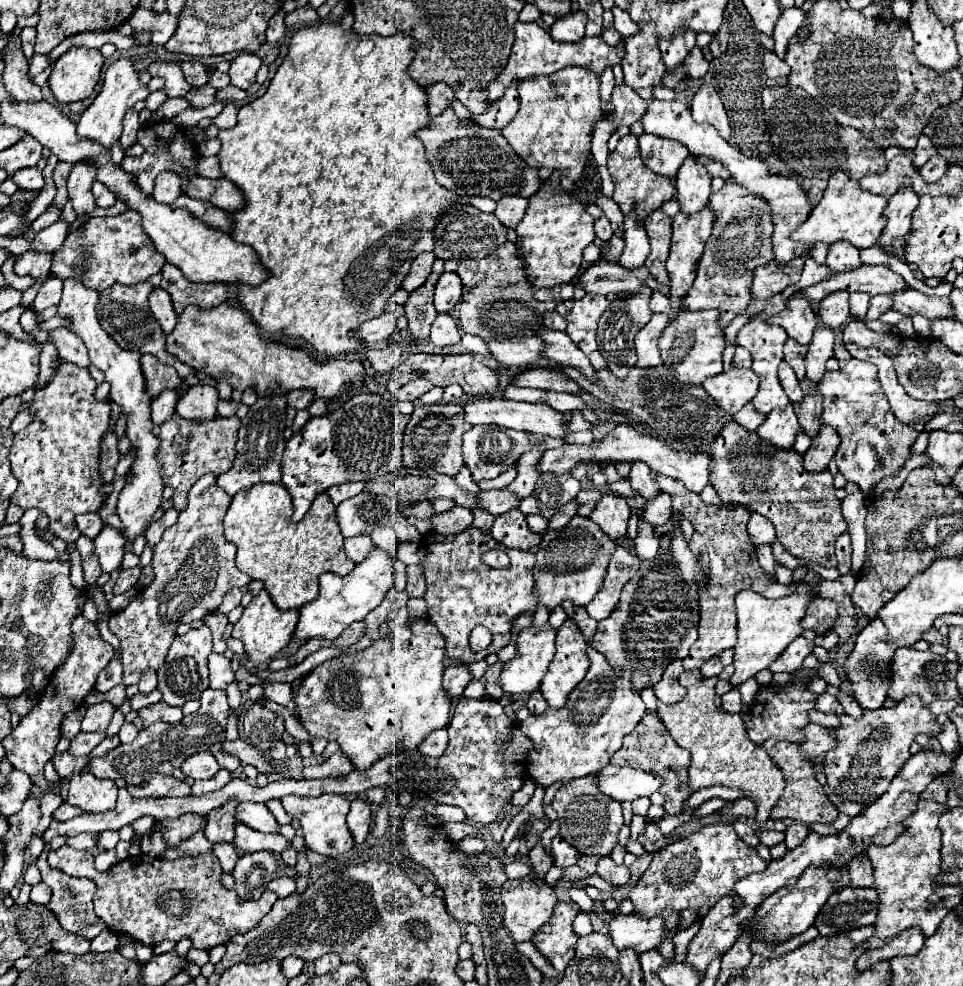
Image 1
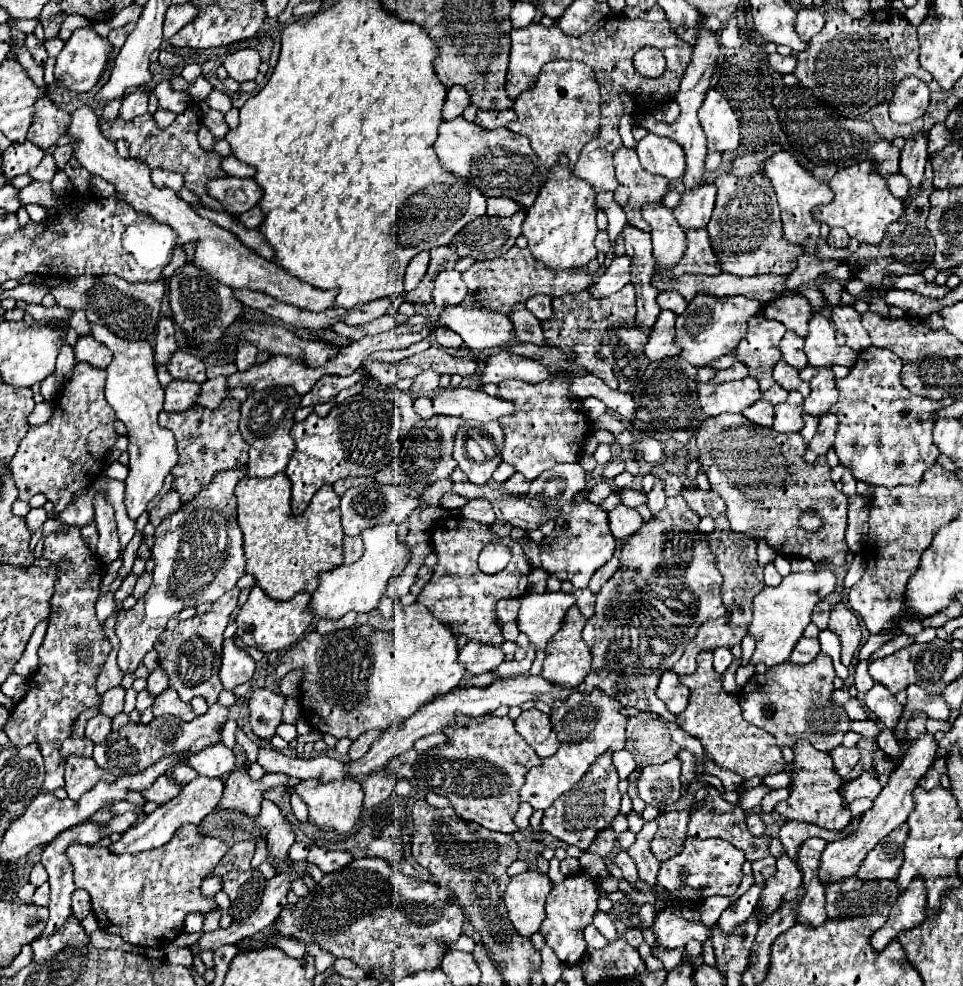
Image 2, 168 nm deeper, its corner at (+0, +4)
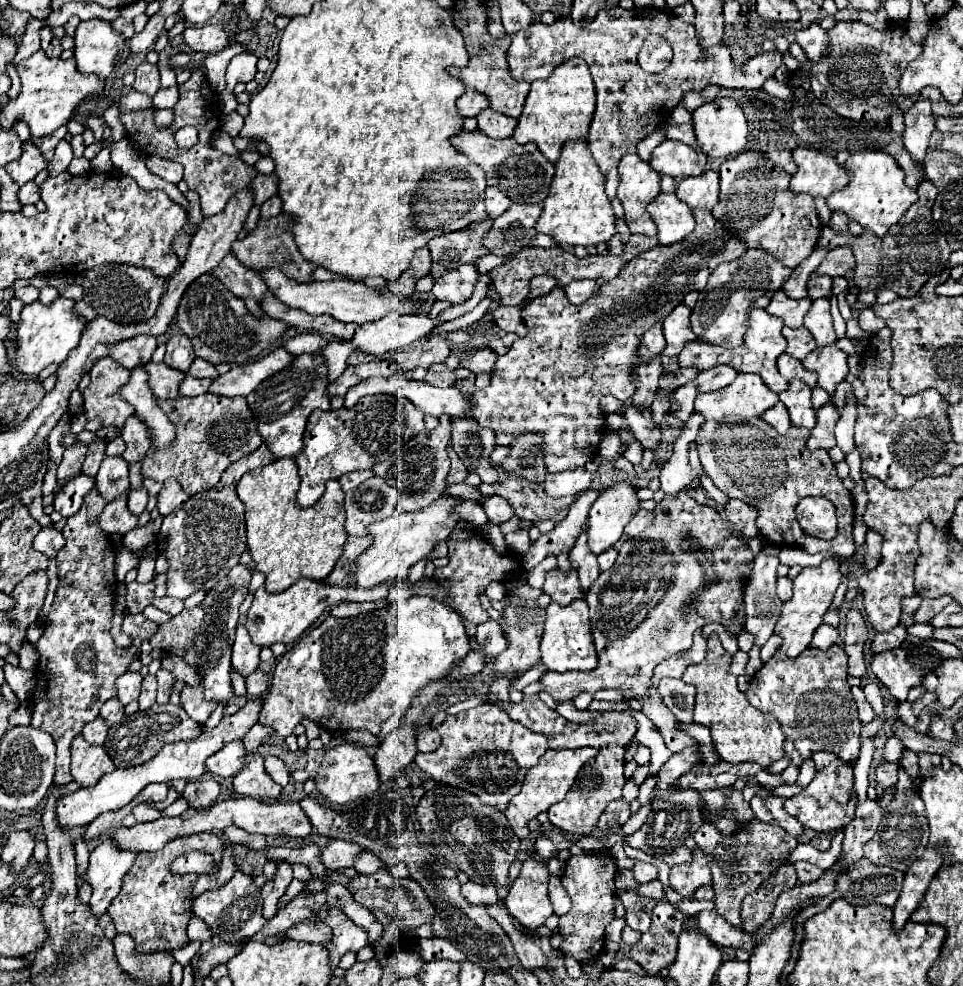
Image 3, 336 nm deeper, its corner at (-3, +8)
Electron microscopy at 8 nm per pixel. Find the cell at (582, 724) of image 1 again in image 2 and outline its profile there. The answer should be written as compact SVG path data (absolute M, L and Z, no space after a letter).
M594 689L592 693L572 693L568 701L556 701L550 713L550 723L560 737L560 747L552 757L544 757L538 767L532 767L526 773L526 783L520 789L522 801L528 801L534 809L546 811L554 799L584 777L596 757L606 751L624 749L626 723L630 717L624 715L622 709L624 705L608 697L602 689Z

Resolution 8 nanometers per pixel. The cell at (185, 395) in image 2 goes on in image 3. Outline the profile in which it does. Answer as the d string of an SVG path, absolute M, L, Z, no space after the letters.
M147 363L145 365L149 375L149 387L157 399L173 399L179 395L179 383L183 381L185 373L167 367L165 363Z

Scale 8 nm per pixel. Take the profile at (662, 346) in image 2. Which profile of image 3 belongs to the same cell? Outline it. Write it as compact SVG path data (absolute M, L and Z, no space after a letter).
M679 305L665 317L663 335L665 335L667 347L663 355L679 355L683 345L695 339L695 333L689 327L689 315L691 315L691 309L685 305Z

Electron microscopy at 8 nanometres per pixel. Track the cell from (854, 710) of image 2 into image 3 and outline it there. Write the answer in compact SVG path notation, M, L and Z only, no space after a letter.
M855 687L855 689L853 689L853 697L855 697L857 707L859 707L859 719L861 719L861 723L869 723L869 721L873 721L873 719L875 719L875 711L873 711L871 703L865 699L863 689Z

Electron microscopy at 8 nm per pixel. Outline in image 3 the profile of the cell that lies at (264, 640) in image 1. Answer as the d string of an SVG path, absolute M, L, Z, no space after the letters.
M299 579L291 589L285 589L281 593L267 593L265 587L259 587L255 593L255 599L251 603L251 609L247 613L247 629L251 639L261 645L269 647L273 643L295 643L319 617L327 607L335 607L343 601L375 601L387 597L389 585L377 585L375 589L341 589L331 587L319 581L311 579Z

